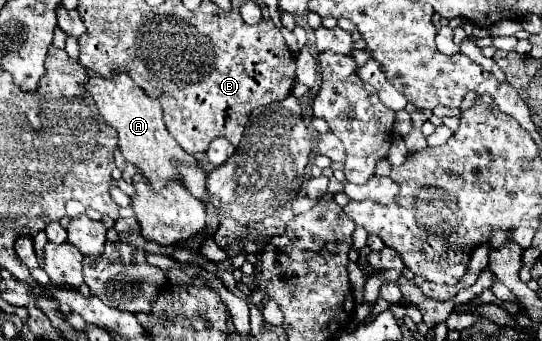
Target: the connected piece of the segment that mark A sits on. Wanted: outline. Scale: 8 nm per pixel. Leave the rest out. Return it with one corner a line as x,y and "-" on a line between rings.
116,72
112,78
100,78
100,76
90,76
88,82
84,84
90,96
94,98
100,114
104,120
118,132
118,148
124,156
126,162
134,164
142,176
146,176
156,188
162,188
168,180
178,180
178,172
172,166
172,158
184,162
184,164
198,164
192,154
186,154
180,144
168,134
164,128
162,120
162,106
158,100
146,96
136,82
128,78
128,74

